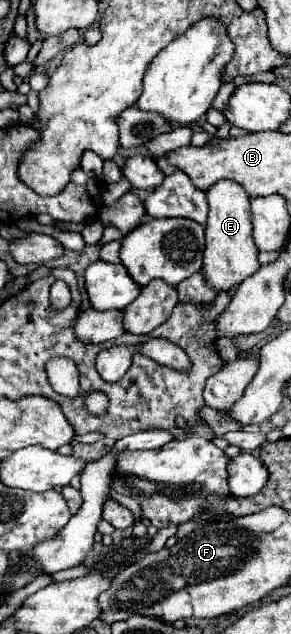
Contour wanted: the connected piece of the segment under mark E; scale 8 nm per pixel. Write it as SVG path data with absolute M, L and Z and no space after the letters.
M219 180L215 182L207 192L209 202L209 216L205 224L205 256L203 256L203 274L211 288L217 292L231 290L233 286L241 284L245 278L249 278L253 272L261 268L255 248L253 236L251 236L251 196L243 192L241 184L235 184L231 180Z

